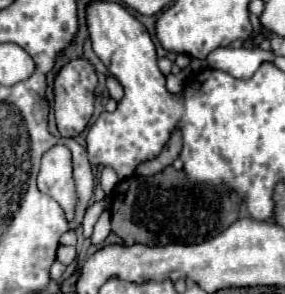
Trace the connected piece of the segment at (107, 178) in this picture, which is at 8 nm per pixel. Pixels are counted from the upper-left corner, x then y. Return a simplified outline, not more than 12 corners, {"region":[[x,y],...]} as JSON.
{"region":[[105,166],[99,184],[107,196],[113,192],[119,178],[115,170]]}

